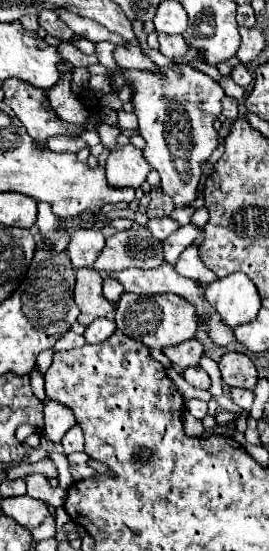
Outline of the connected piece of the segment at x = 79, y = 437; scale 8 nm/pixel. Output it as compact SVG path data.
M75 424L61 440L61 446L65 450L65 454L71 454L71 452L81 452L83 450L83 430L79 424Z

